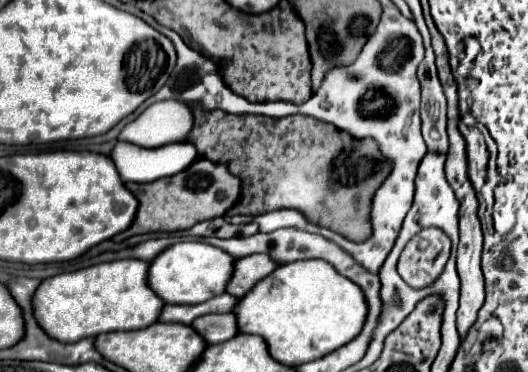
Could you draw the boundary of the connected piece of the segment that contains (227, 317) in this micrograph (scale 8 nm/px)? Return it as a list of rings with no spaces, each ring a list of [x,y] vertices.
[[[208,314],[192,322],[192,328],[206,340],[206,344],[218,344],[238,334],[234,314]]]

